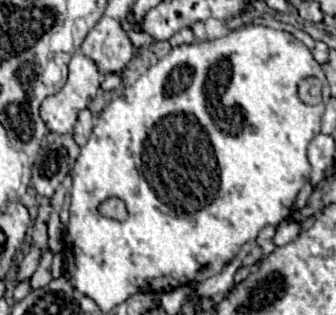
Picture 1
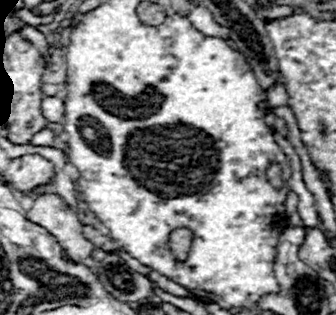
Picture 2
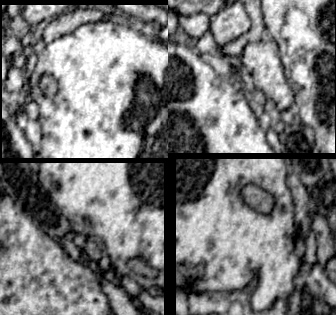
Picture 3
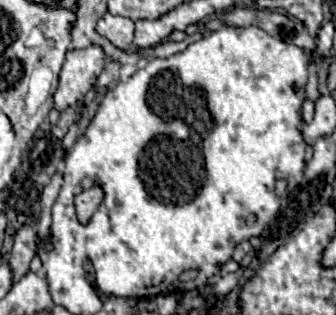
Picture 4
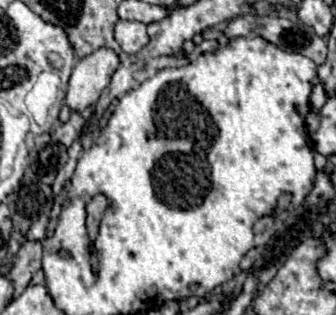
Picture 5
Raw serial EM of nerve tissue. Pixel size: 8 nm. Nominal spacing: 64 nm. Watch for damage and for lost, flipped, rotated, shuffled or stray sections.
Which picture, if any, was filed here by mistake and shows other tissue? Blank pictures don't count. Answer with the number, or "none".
none

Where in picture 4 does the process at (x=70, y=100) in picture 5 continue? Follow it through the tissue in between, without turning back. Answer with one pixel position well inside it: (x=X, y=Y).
(x=79, y=75)

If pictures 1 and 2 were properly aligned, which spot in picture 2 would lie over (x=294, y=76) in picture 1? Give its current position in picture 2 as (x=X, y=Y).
(x=131, y=21)

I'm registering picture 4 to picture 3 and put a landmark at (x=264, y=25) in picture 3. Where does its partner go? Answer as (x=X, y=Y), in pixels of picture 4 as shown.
(x=77, y=32)

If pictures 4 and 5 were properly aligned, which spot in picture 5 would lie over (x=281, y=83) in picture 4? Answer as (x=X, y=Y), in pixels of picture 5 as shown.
(x=289, y=92)

